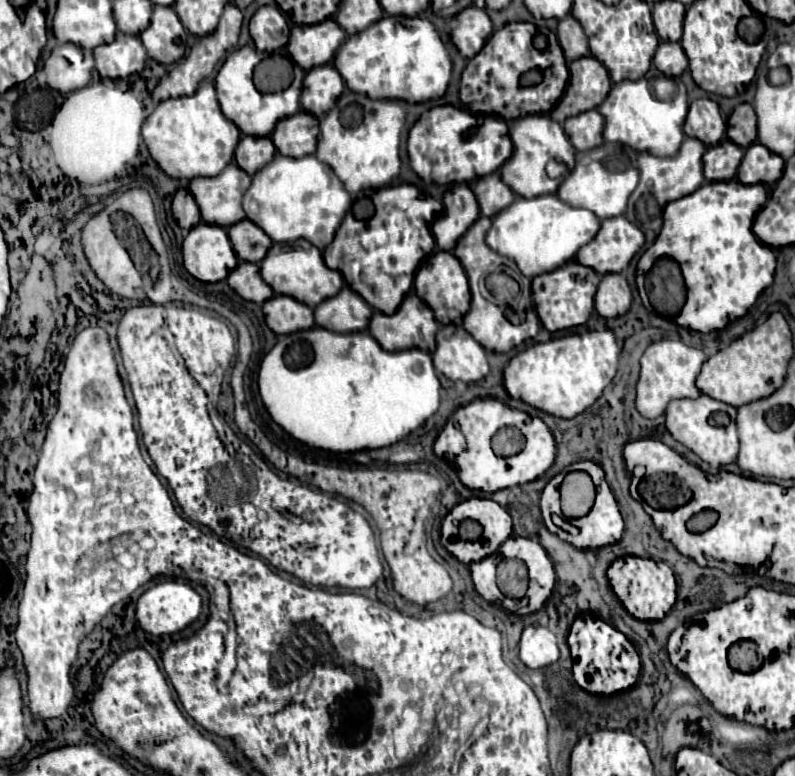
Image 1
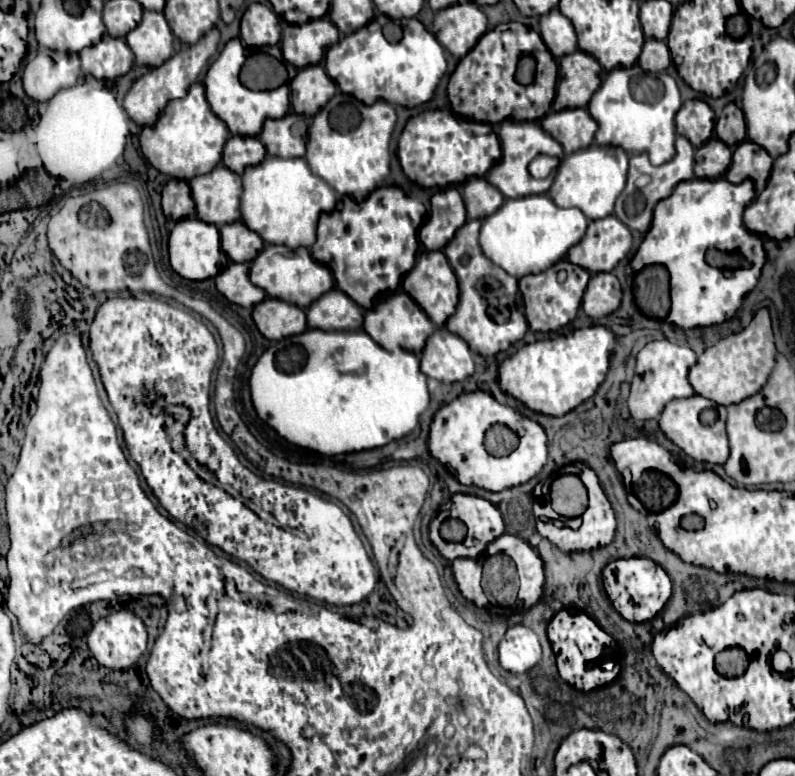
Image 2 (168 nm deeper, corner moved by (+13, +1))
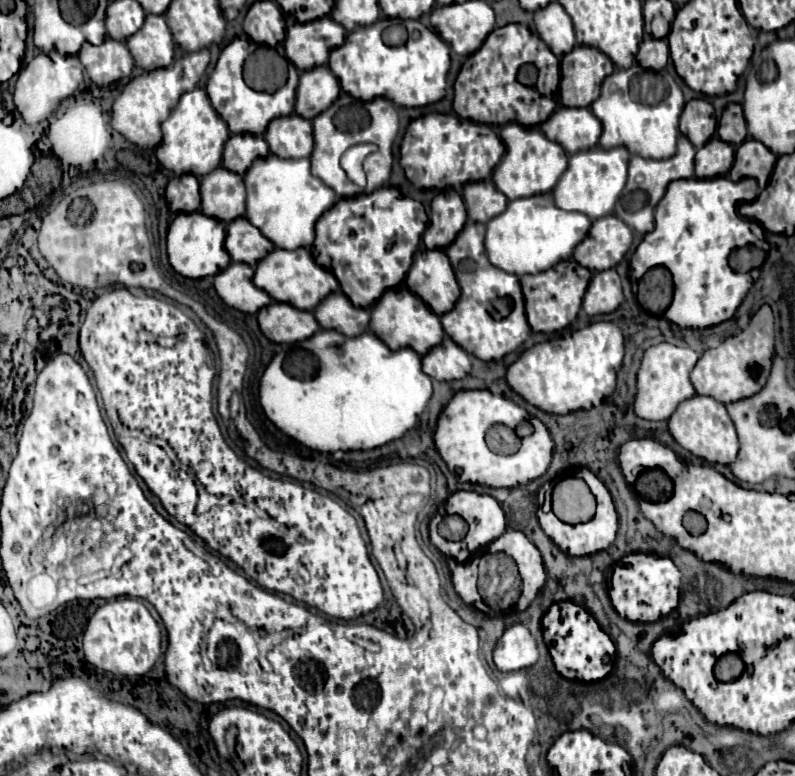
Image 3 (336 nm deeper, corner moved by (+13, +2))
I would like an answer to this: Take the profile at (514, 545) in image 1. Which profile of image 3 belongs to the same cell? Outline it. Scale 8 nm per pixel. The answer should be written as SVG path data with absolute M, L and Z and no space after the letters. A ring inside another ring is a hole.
M508 530L504 532L504 536L498 536L496 540L492 540L492 544L488 544L488 550L506 552L518 564L518 570L524 582L518 608L524 610L538 596L538 592L546 582L546 570L538 548L522 532Z

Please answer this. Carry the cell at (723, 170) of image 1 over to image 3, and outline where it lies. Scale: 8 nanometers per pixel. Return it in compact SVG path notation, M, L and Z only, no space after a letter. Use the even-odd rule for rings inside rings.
M720 138L708 140L708 144L696 152L696 178L726 176L732 168L732 160L734 148L730 144L724 144Z

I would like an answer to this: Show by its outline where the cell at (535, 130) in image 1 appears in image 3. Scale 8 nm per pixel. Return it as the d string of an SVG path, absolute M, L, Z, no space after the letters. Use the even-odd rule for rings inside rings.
M504 124L500 138L504 140L506 152L492 172L496 188L504 192L508 200L550 192L568 164L568 154L564 152L564 148L548 140L544 132L540 132L540 128L524 128L522 124Z

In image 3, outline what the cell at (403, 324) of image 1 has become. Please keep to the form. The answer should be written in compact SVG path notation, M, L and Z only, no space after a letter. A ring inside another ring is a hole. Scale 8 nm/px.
M406 286L392 288L392 290L384 292L384 296L380 296L380 300L372 306L370 332L380 336L380 340L384 340L384 344L388 344L388 348L392 348L392 350L402 348L402 346L410 346L412 350L416 350L422 356L432 346L440 344L440 340L444 336L438 314L434 314L418 296L408 292Z

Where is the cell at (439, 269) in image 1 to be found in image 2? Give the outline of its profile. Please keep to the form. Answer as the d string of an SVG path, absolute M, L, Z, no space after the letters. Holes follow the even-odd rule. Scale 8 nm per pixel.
M422 251L416 259L414 269L404 277L402 287L424 309L424 313L428 313L428 317L432 317L432 321L438 327L444 325L444 321L454 313L454 309L458 305L458 281L442 251L436 251L436 253Z

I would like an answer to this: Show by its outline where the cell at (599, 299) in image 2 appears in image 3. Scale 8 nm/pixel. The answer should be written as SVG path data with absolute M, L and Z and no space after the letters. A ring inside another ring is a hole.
M604 270L604 272L596 272L590 280L588 292L584 294L584 304L582 308L586 310L588 316L596 316L596 314L608 314L614 312L624 300L622 294L622 284L620 284L620 276L616 274L616 270Z

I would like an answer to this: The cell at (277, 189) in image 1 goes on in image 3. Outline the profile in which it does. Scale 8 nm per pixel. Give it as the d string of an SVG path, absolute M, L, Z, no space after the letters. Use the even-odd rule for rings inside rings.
M268 154L264 160L256 160L244 174L246 196L246 218L276 244L276 248L296 250L300 246L310 248L314 240L316 220L336 202L336 194L320 178L308 172L308 158L284 160Z

